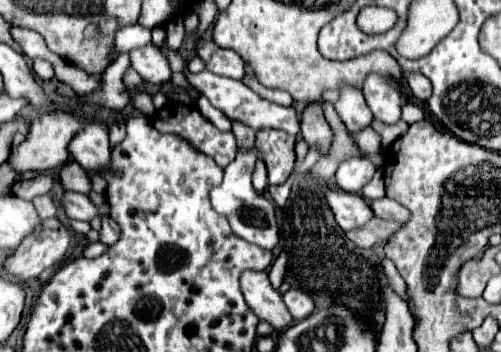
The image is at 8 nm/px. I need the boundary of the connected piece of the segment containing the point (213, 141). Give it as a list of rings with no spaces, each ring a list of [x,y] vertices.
[[[169,101],[167,105],[163,105],[153,117],[151,117],[153,125],[157,131],[161,133],[173,133],[183,137],[189,145],[193,145],[197,151],[209,155],[215,159],[215,163],[219,167],[227,167],[237,153],[237,141],[235,135],[231,131],[219,131],[215,125],[211,125],[211,121],[207,121],[199,109],[195,105],[187,105],[187,103],[177,103],[177,101]]]

